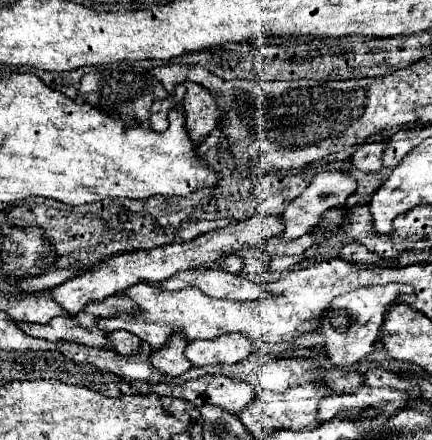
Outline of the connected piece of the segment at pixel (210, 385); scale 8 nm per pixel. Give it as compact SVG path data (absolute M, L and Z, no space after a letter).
M206 374L200 380L188 380L186 384L150 384L150 382L112 382L106 384L108 388L108 396L120 396L120 394L164 394L164 396L176 396L176 398L184 398L188 402L192 402L194 406L202 406L202 404L216 404L222 406L224 410L238 414L242 408L246 408L246 404L250 404L254 400L254 388L246 382L238 382L232 380L228 376L214 376L214 374Z

